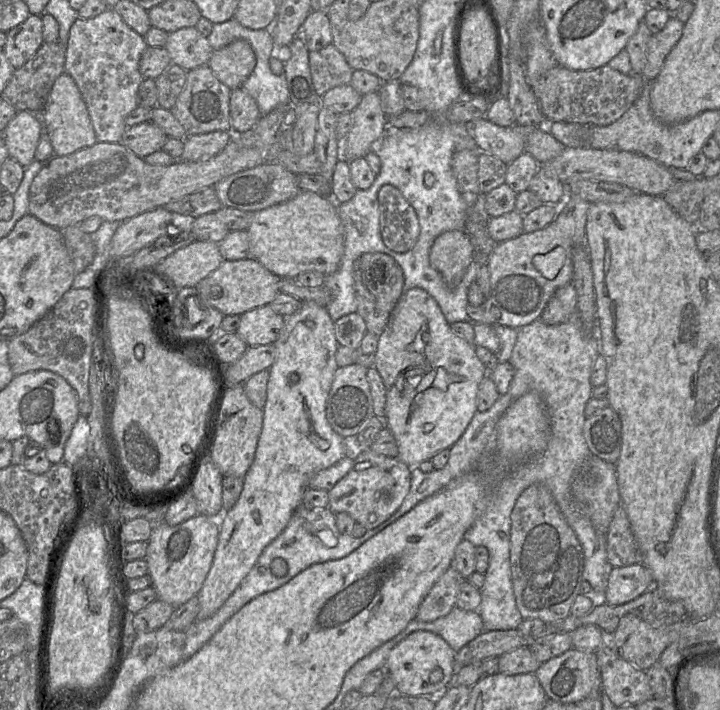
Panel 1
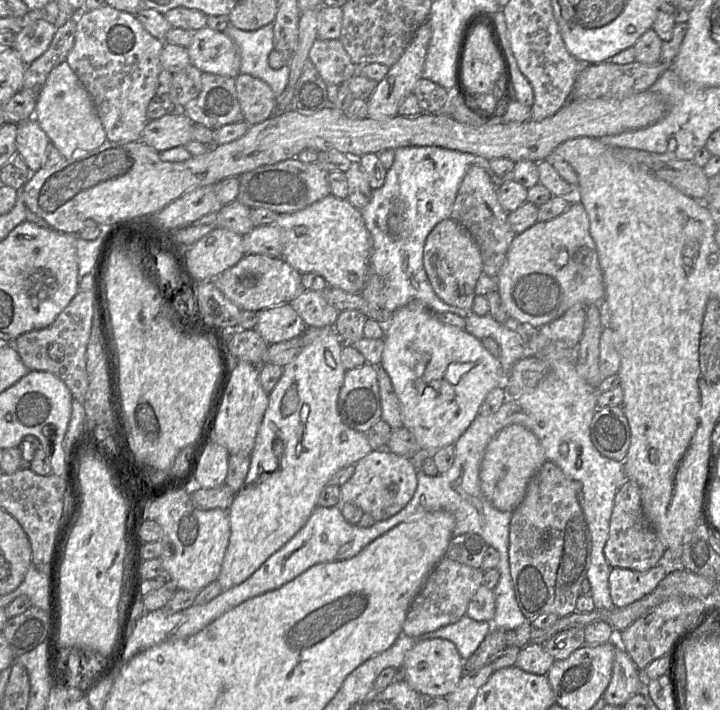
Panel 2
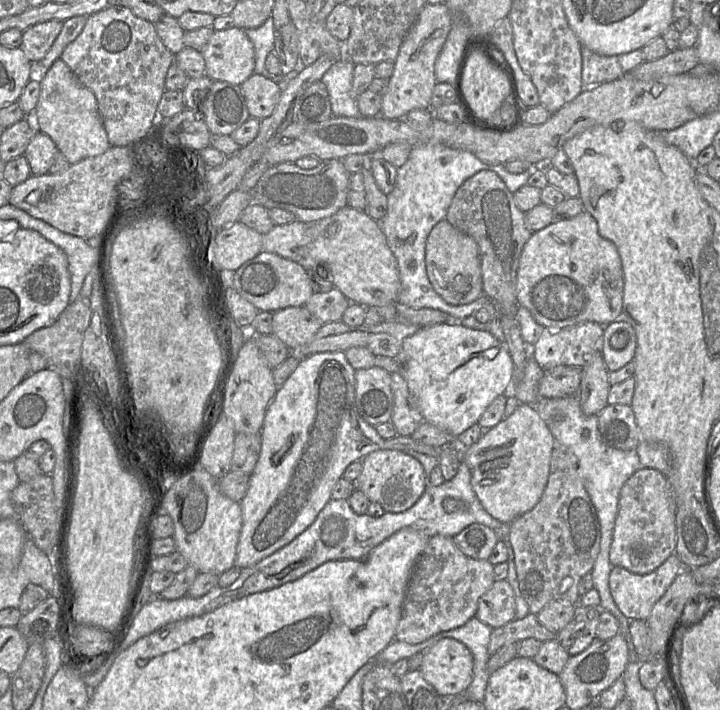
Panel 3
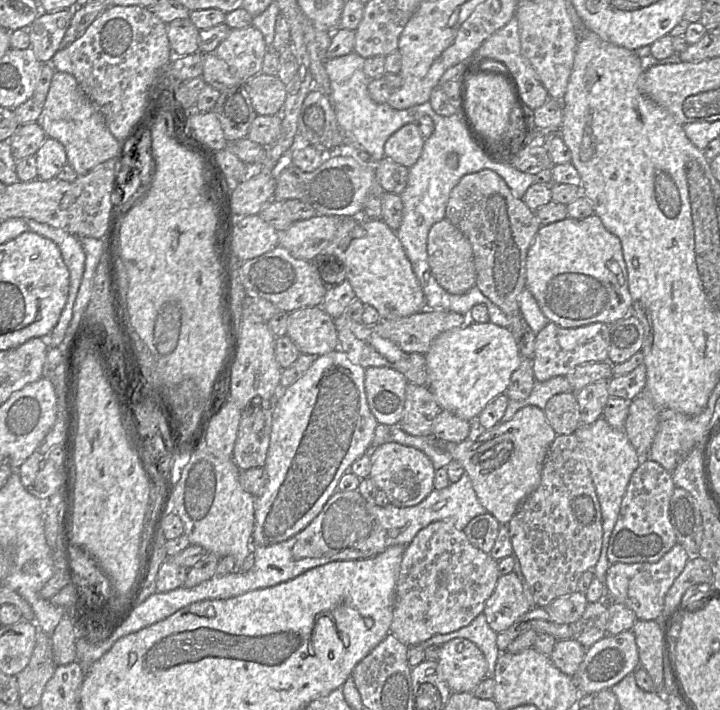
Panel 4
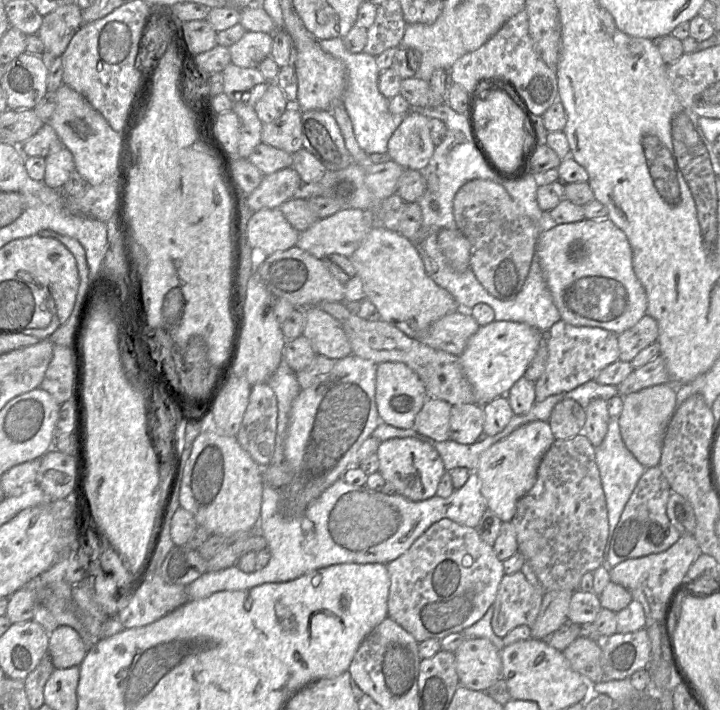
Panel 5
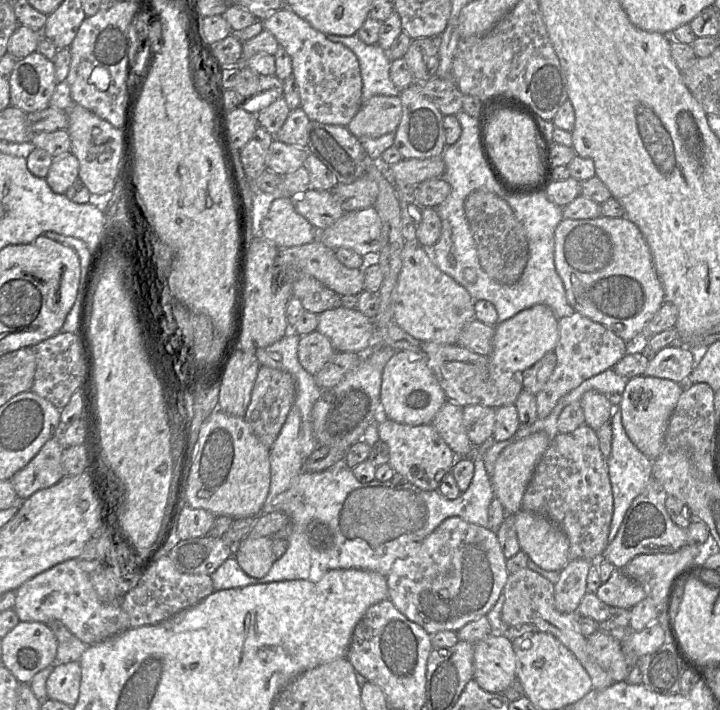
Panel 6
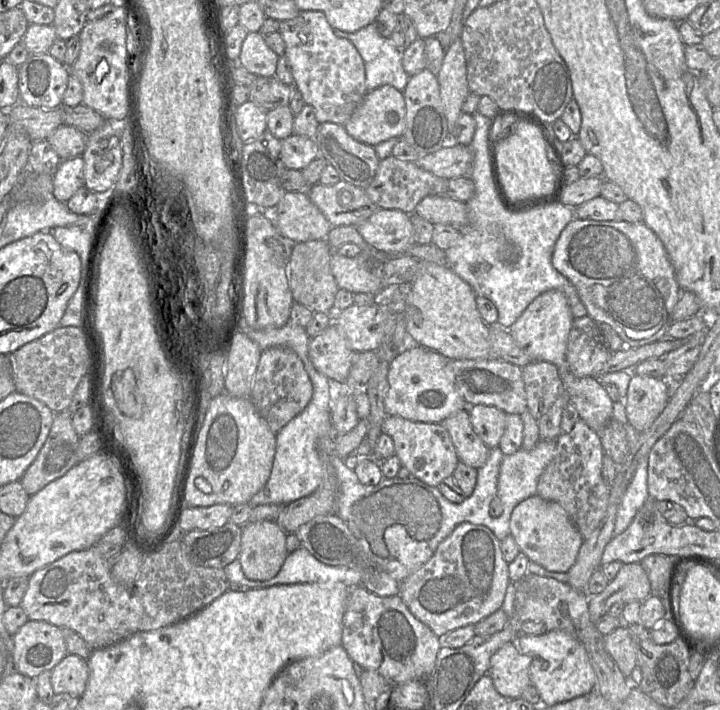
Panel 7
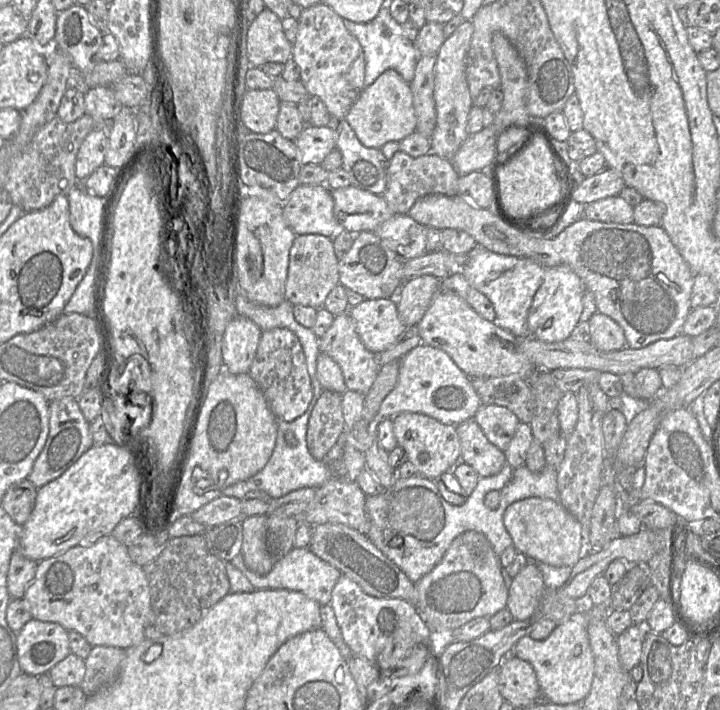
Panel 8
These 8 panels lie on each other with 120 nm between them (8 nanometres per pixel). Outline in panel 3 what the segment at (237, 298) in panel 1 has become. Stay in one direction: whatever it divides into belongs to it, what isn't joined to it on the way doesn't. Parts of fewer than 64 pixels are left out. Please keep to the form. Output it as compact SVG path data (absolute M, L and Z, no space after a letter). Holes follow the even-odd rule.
M265 251L235 271L233 288L259 311L264 312L304 306L314 293L309 274L300 263Z

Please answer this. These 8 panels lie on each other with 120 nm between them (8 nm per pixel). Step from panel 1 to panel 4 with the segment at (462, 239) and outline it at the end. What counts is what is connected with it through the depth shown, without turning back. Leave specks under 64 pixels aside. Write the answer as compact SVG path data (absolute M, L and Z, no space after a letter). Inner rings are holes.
M447 219L433 224L427 237L428 263L437 283L451 294L463 294L476 285L476 271L471 243Z

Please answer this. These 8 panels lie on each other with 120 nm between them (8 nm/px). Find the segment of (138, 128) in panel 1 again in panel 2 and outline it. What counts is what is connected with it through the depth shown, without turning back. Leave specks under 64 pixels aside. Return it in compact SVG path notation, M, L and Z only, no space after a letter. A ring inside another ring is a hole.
M181 110L151 120L145 126L141 142L162 152L178 146L185 146L192 141L191 132L195 123Z

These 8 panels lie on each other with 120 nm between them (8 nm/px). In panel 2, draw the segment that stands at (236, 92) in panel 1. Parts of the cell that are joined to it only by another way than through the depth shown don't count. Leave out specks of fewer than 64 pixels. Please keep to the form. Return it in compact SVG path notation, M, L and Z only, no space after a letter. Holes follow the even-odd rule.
M239 74L235 78L235 87L243 120L250 126L262 123L276 113L276 96L261 79Z

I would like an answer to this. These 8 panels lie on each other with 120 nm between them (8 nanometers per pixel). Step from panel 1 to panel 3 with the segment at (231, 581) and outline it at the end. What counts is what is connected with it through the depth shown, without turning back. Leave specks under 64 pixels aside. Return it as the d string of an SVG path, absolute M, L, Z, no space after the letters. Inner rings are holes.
M344 351L318 352L300 360L291 376L278 387L265 413L261 452L250 474L247 493L240 501L242 528L234 566L244 569L255 565L307 529L330 501L333 487L352 462L362 460L371 452L386 449L439 457L441 447L426 445L411 436L383 439L375 426L363 420L355 407L355 373Z

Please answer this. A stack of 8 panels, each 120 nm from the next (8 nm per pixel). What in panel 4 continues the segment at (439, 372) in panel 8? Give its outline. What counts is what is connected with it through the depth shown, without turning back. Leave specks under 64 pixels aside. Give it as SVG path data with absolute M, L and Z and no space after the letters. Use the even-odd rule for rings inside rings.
M387 367L365 368L368 406L378 423L399 426L405 403L406 377Z

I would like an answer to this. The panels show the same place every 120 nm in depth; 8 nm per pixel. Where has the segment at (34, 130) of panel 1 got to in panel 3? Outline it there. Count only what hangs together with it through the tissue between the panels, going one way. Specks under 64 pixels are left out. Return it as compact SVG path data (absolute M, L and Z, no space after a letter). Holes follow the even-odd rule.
M35 132L23 156L26 157L32 175L49 172L55 155L59 152L55 142L46 134Z

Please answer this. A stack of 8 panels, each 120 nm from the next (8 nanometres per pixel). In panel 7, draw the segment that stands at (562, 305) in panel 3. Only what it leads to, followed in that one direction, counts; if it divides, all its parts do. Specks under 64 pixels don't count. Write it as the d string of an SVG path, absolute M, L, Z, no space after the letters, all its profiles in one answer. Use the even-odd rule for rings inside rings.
M574 218L561 231L552 254L553 267L575 287L580 300L598 324L608 324L626 347L639 347L667 338L671 313L682 291L673 265L659 237L642 221L596 221Z

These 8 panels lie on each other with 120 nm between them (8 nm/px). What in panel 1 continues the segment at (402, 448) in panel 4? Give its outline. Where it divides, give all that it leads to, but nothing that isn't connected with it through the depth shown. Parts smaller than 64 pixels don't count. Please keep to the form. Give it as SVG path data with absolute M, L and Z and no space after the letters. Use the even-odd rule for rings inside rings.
M351 445L354 466L329 491L329 508L336 514L348 513L367 530L389 519L402 505L411 487L411 468L397 458L376 454Z

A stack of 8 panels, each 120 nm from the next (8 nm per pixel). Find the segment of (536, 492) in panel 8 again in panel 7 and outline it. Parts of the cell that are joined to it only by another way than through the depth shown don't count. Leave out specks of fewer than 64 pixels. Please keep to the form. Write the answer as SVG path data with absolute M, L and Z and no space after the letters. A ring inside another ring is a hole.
M540 439L532 450L519 449L511 455L503 455L497 482L497 495L499 496L503 511L513 511L514 507L528 497L537 495L537 483L540 475L554 456L557 439Z

